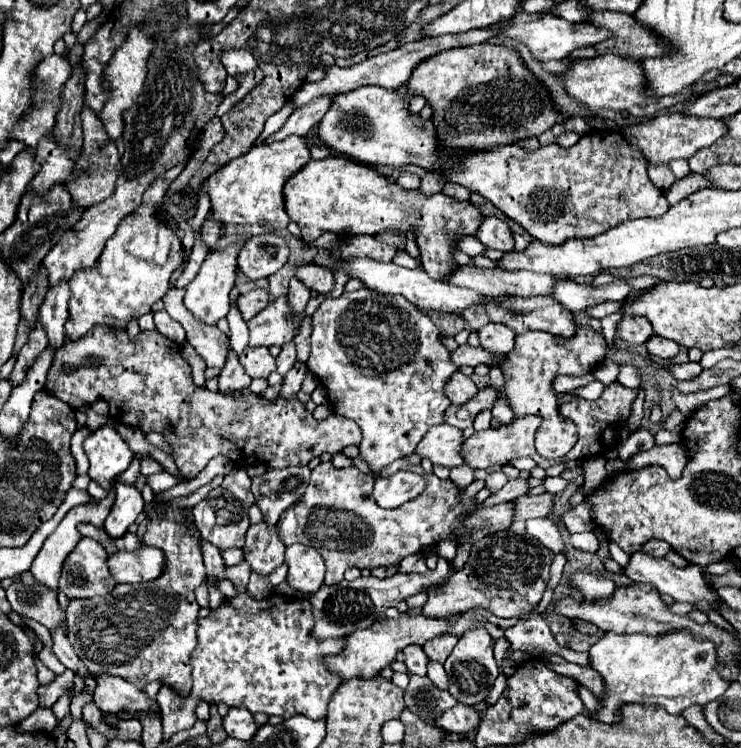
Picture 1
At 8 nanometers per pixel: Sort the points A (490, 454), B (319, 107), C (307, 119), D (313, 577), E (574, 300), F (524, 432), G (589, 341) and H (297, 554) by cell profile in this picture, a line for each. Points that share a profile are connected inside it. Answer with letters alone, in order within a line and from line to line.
A F
B C
D H
E
G

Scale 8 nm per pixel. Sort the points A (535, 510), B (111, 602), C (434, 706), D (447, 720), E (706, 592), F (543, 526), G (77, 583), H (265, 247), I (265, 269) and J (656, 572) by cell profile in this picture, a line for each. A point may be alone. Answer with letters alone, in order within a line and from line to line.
A
B
C
D
E J
F
G
H I

